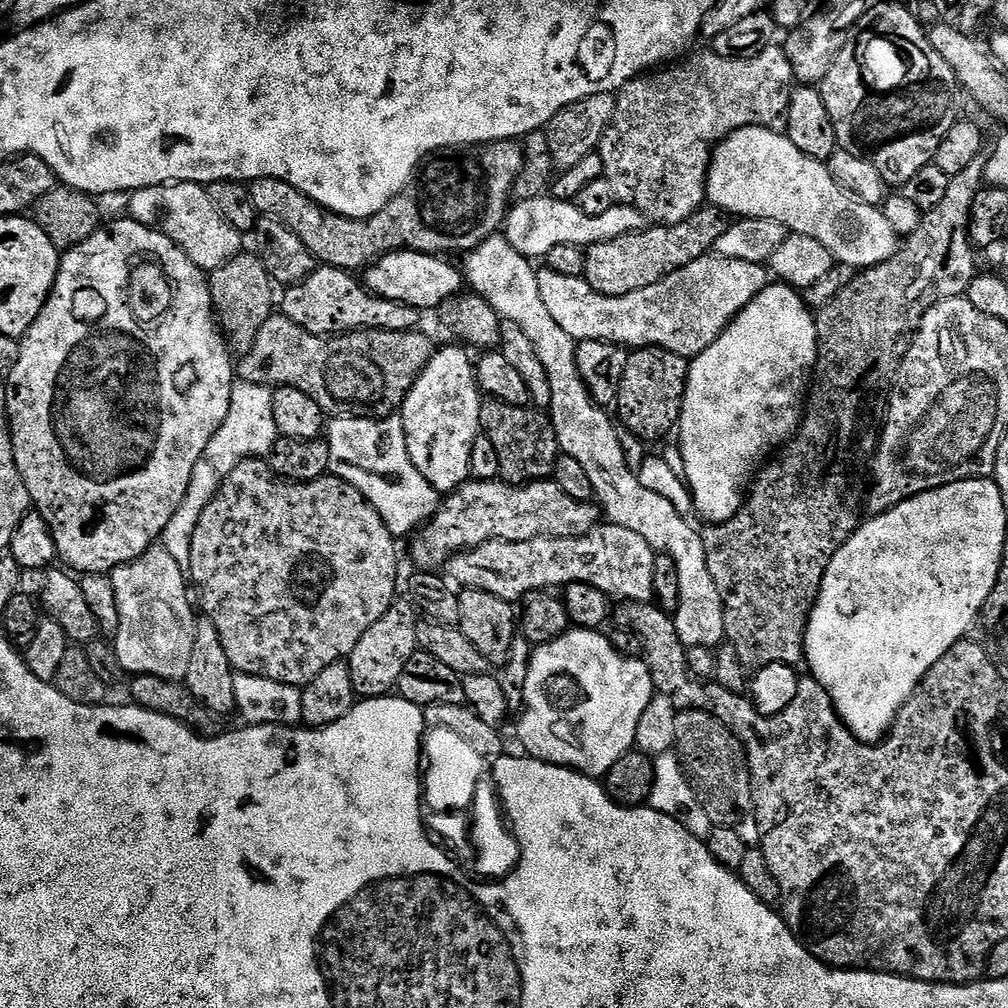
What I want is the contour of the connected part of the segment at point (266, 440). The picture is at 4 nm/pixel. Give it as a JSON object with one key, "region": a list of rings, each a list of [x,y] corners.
{"region":[[[236,382],[232,385],[230,414],[226,422],[218,426],[214,438],[210,438],[206,458],[219,474],[234,470],[243,460],[255,460],[267,457],[276,445],[278,433],[274,424],[274,406],[271,387],[262,384]]]}

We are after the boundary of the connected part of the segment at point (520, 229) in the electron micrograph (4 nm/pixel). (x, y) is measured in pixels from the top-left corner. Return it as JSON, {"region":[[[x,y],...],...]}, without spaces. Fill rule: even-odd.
{"region":[[[539,196],[536,199],[517,201],[507,213],[504,235],[519,253],[531,260],[547,257],[547,254],[560,245],[578,245],[587,248],[610,238],[622,238],[622,234],[641,231],[646,218],[638,209],[628,204],[616,202],[603,214],[583,214],[573,201],[557,200],[553,196]]]}

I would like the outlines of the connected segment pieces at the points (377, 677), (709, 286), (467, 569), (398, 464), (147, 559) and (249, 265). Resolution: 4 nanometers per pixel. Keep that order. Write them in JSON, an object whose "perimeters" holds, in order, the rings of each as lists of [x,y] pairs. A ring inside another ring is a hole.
{"perimeters":[[[[403,598],[393,602],[390,610],[386,610],[386,614],[382,614],[382,618],[378,618],[378,622],[374,622],[374,626],[370,626],[370,630],[366,630],[362,638],[358,638],[358,646],[354,646],[354,650],[347,656],[346,663],[350,670],[352,691],[357,697],[389,695],[396,688],[406,662],[410,662],[410,658],[418,651],[416,643],[418,612],[408,600],[407,602]]],[[[715,254],[698,258],[690,266],[682,266],[682,270],[674,270],[674,274],[654,282],[654,286],[639,288],[625,296],[598,294],[583,276],[558,274],[547,266],[537,271],[536,277],[538,294],[542,294],[546,310],[577,342],[601,340],[628,350],[665,348],[685,358],[709,348],[729,322],[770,283],[770,272],[765,265]]],[[[604,522],[591,528],[585,536],[539,536],[526,542],[488,540],[482,546],[448,557],[446,576],[453,585],[460,584],[461,589],[482,590],[509,602],[523,601],[531,592],[560,590],[566,584],[589,584],[610,598],[647,604],[655,593],[656,555],[642,534]]],[[[399,415],[371,420],[365,416],[338,416],[326,424],[331,475],[350,482],[378,510],[393,537],[415,533],[428,523],[442,503],[441,493],[418,472],[406,446],[406,430]]],[[[153,546],[147,548],[143,554],[136,560],[130,561],[128,564],[118,566],[110,573],[112,586],[114,590],[114,598],[117,599],[118,610],[118,630],[114,635],[114,651],[118,662],[124,667],[125,673],[132,676],[157,676],[163,680],[174,680],[177,682],[187,681],[188,671],[190,670],[190,657],[194,654],[194,638],[196,637],[196,620],[194,616],[188,613],[188,588],[190,592],[190,584],[186,579],[186,569],[178,566],[178,562],[174,562],[168,550],[161,546]]],[[[241,254],[213,270],[208,276],[208,285],[212,295],[212,311],[229,349],[237,357],[246,355],[250,346],[254,346],[254,338],[258,338],[258,330],[262,330],[262,326],[266,326],[274,314],[274,281],[268,276],[266,266],[256,254]]]]}

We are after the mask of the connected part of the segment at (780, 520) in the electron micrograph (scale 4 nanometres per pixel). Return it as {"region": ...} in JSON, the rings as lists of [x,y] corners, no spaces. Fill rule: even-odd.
{"region":[[[970,162],[970,166],[966,166],[966,170],[962,170],[962,174],[951,177],[945,198],[942,199],[942,202],[939,202],[938,206],[934,206],[933,209],[923,213],[918,230],[914,230],[914,234],[903,241],[902,246],[897,248],[896,253],[889,260],[875,264],[872,268],[857,271],[853,275],[850,286],[846,286],[846,290],[842,290],[826,307],[815,313],[816,367],[810,381],[810,391],[806,397],[806,407],[800,421],[800,428],[797,430],[795,437],[779,449],[775,459],[765,463],[759,469],[744,504],[736,511],[734,518],[730,518],[721,524],[705,527],[706,530],[703,529],[706,566],[709,567],[710,577],[713,578],[714,585],[720,591],[721,602],[724,607],[724,634],[727,643],[732,643],[732,648],[736,651],[741,666],[749,668],[749,673],[754,674],[766,666],[774,666],[775,664],[796,666],[804,660],[804,635],[808,629],[808,615],[811,614],[812,608],[816,604],[816,599],[820,593],[820,584],[824,581],[824,575],[834,558],[834,554],[838,554],[838,550],[855,534],[856,529],[862,523],[862,515],[860,516],[860,508],[862,512],[862,492],[860,496],[855,482],[852,481],[852,471],[860,464],[860,456],[856,453],[856,447],[860,444],[860,420],[877,420],[877,422],[880,422],[885,419],[890,399],[889,393],[891,393],[892,386],[896,382],[896,375],[900,372],[902,362],[910,350],[912,337],[920,329],[922,318],[941,300],[961,299],[967,293],[970,282],[977,276],[976,255],[978,255],[978,252],[971,237],[968,236],[968,227],[970,226],[970,208],[974,206],[974,198],[979,194],[981,188],[985,187],[985,184],[984,173],[980,171],[980,164]]]}

